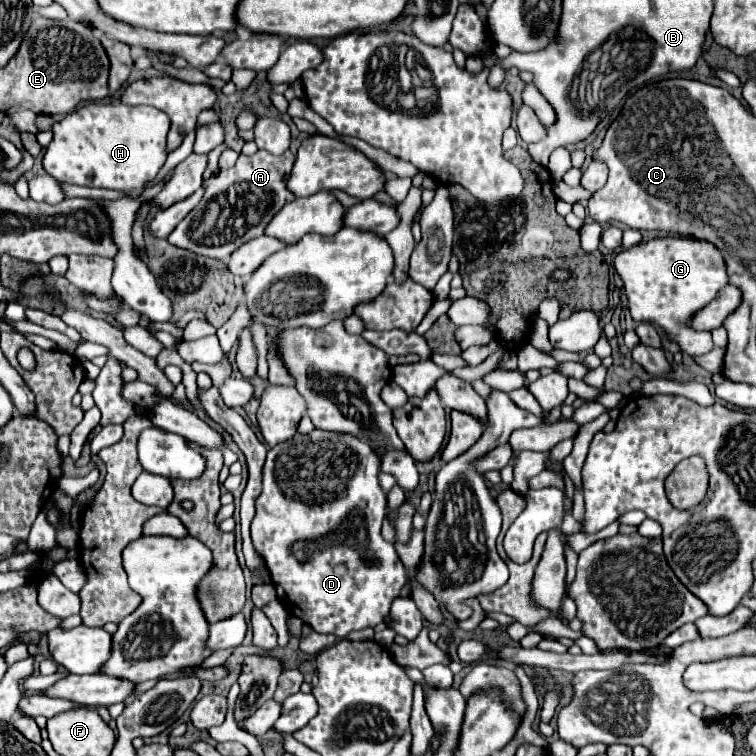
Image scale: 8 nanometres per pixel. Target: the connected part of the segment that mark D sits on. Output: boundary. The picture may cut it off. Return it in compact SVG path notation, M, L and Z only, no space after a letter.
M314 428L310 434L296 432L296 436L292 440L270 448L264 470L262 470L262 492L256 500L256 516L252 520L252 544L254 544L256 552L260 552L264 564L266 564L272 584L278 594L278 602L286 608L286 612L290 616L300 618L304 624L312 626L316 632L334 634L338 640L346 638L354 630L362 630L366 626L374 628L378 624L382 624L388 616L390 602L400 594L400 590L406 584L404 564L400 564L400 558L396 556L394 546L390 542L384 542L380 536L380 528L382 528L382 520L386 516L388 502L386 502L386 492L382 490L382 486L378 482L378 474L380 474L380 456L376 456L376 452L372 452L372 448L368 448L368 444L362 444L362 440L356 440L356 436L348 436L344 432L324 432L318 428Z

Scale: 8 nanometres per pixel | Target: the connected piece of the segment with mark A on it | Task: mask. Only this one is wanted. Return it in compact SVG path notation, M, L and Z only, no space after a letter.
M258 150L252 156L240 154L232 168L220 170L216 176L204 180L204 200L192 208L192 212L172 230L166 240L178 248L196 252L198 256L228 262L228 256L238 246L262 236L272 216L294 198L294 194L286 188L292 166L294 154L290 150L282 156L274 156L264 150Z

